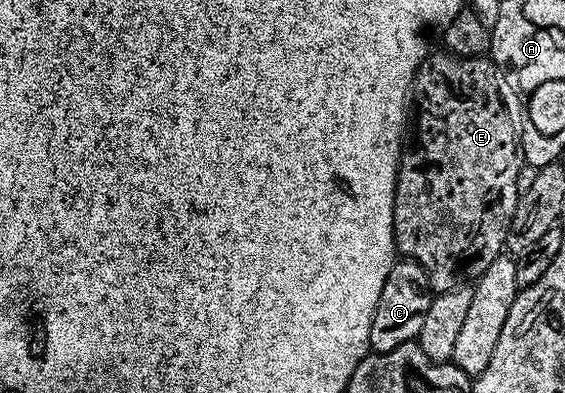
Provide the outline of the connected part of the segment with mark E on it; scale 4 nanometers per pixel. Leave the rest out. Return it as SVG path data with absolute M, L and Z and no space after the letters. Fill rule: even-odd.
M439 50L439 52L432 51L427 59L423 61L423 65L417 70L415 75L415 83L413 85L413 119L409 124L409 139L406 141L403 149L403 154L399 158L399 173L397 174L397 182L395 183L395 205L393 206L393 230L395 231L395 247L400 257L408 260L415 260L427 271L427 284L432 293L438 294L440 292L448 292L459 285L474 281L483 271L485 266L489 266L489 262L493 262L493 258L497 258L505 248L507 243L507 231L511 225L511 219L515 213L515 207L519 201L520 192L517 190L517 174L519 173L519 165L521 163L521 145L517 135L516 125L513 123L513 116L507 113L507 108L503 105L503 96L499 93L501 89L501 77L495 67L494 60L488 58L486 55L479 56L455 56L454 53L446 50Z

